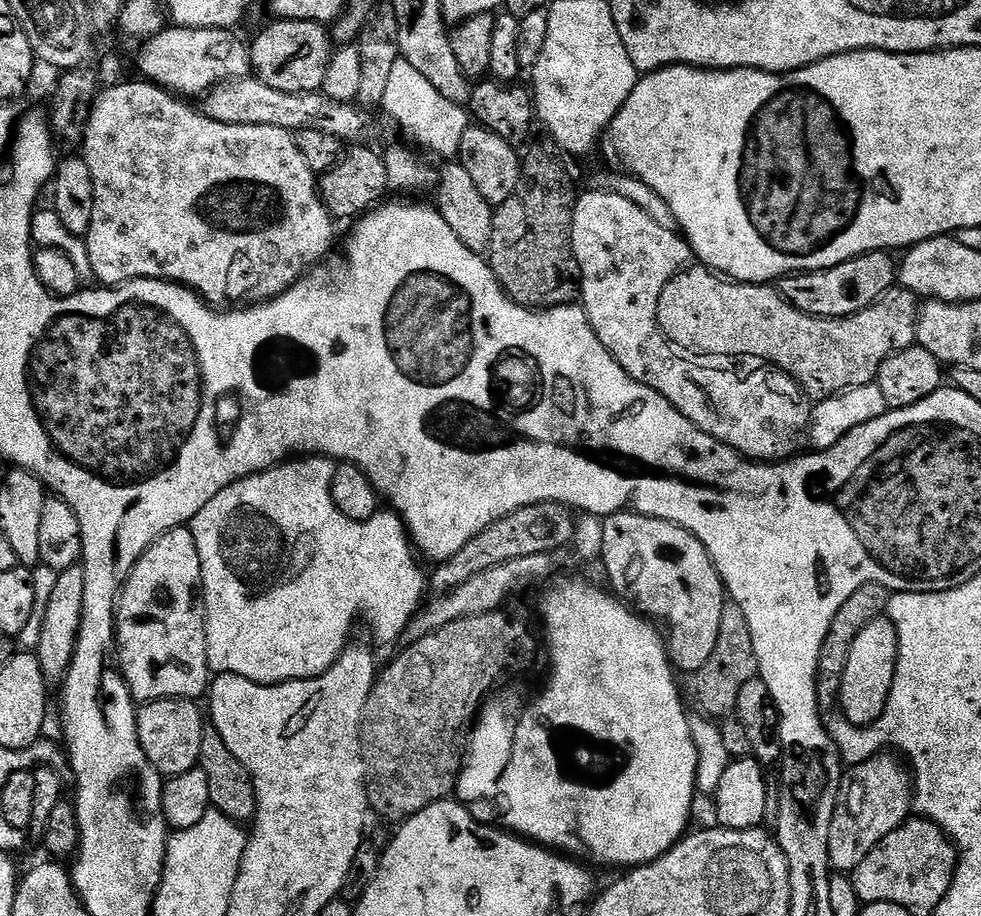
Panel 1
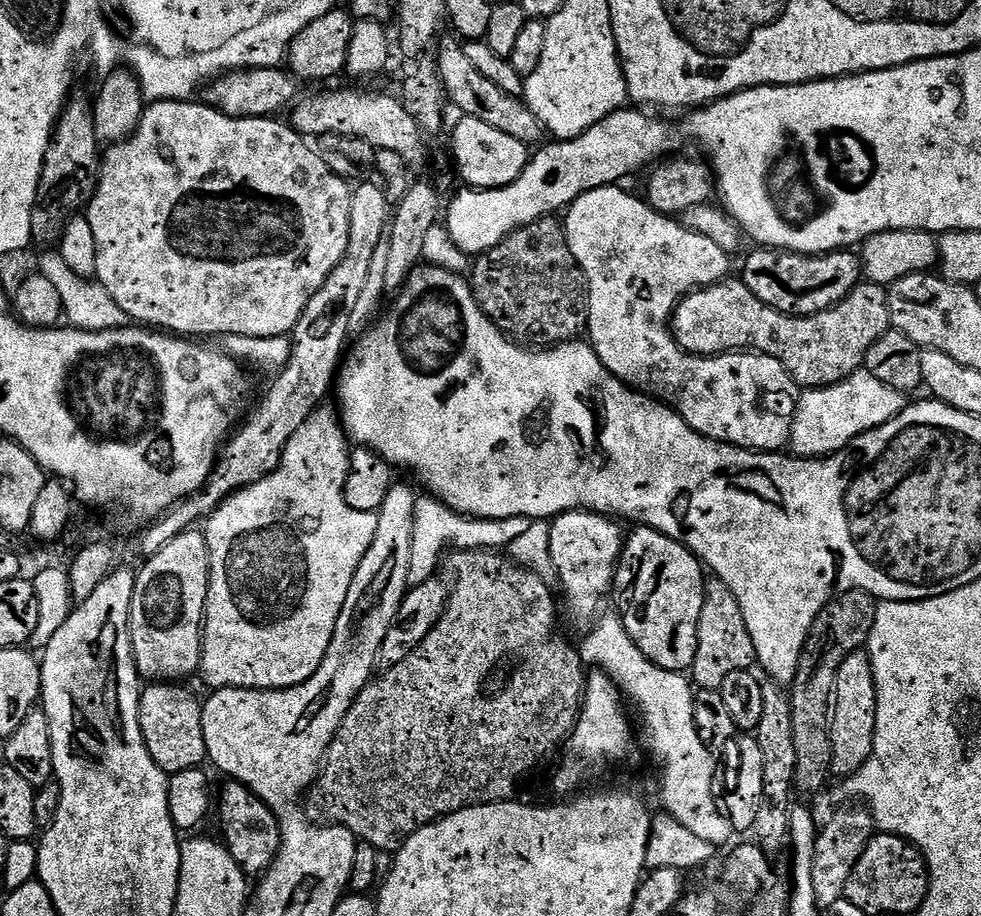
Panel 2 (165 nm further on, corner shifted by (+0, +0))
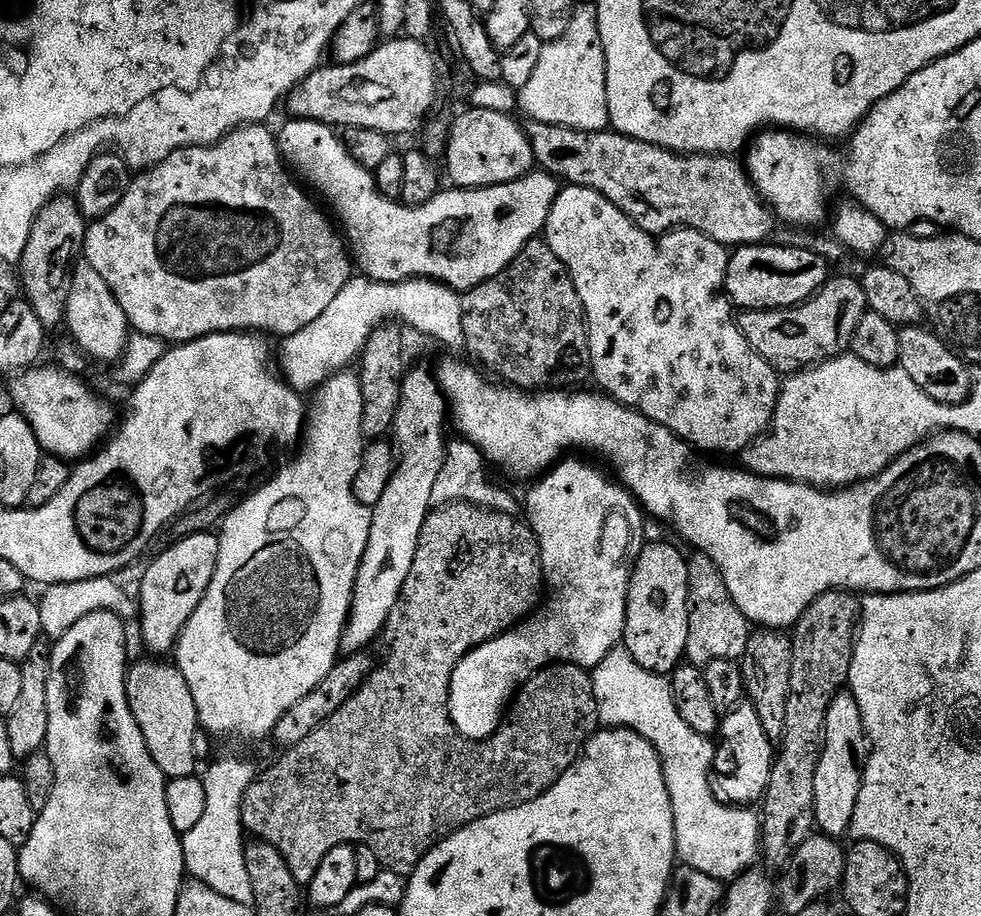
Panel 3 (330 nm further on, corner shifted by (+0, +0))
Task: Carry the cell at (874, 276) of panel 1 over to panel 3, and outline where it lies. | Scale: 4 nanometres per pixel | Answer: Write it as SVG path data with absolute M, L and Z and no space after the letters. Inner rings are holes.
M772 243L745 244L729 255L724 290L737 309L795 308L798 304L805 304L830 279L828 264L818 253L811 252L808 248L783 248L780 244Z

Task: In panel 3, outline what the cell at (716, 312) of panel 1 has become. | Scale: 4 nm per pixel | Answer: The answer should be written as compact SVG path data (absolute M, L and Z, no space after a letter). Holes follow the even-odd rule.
M833 275L805 304L795 308L753 308L739 313L738 323L750 346L780 374L803 372L851 349L858 322L870 311L859 279Z

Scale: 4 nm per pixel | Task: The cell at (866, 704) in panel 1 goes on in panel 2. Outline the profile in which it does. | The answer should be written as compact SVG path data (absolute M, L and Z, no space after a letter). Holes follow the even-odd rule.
M867 651L851 652L838 666L836 699L832 705L832 770L833 777L853 776L870 758L876 729L876 687L872 658Z

